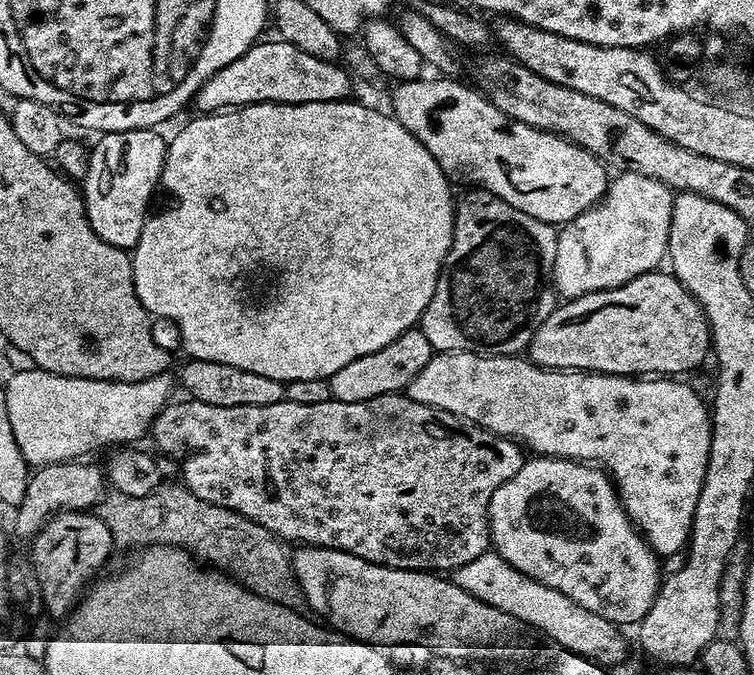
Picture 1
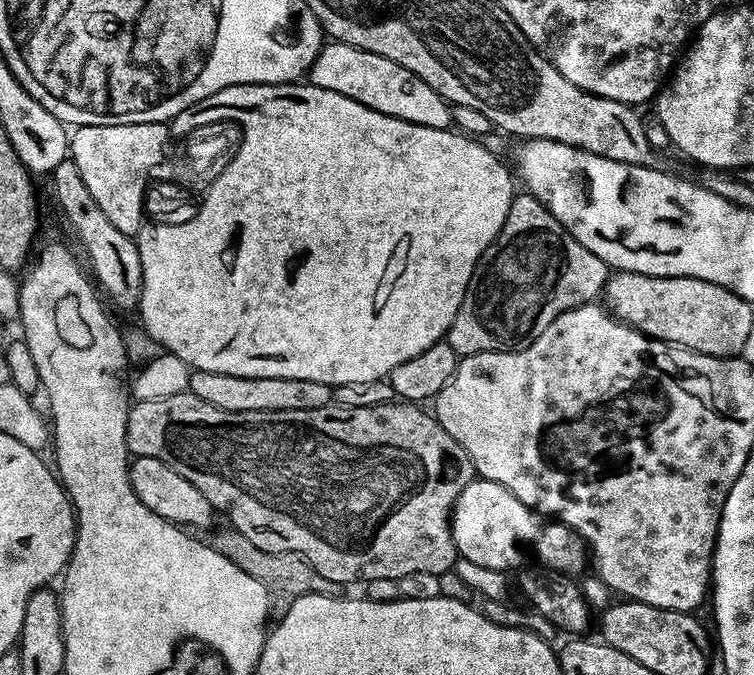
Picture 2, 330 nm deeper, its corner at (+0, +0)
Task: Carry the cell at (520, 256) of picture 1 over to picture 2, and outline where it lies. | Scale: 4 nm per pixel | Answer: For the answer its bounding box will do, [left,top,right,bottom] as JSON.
[446,194,609,358]

